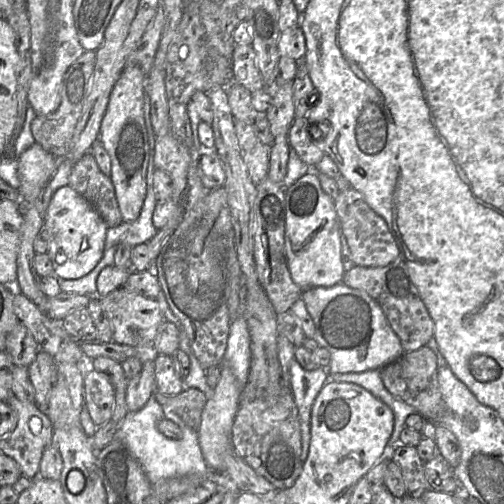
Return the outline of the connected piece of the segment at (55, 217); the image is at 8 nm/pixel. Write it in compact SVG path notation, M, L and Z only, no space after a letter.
M67 185L57 189L45 211L43 227L39 232L47 242L47 254L53 264L53 274L62 279L79 279L87 275L103 257L108 228L95 208L73 188Z

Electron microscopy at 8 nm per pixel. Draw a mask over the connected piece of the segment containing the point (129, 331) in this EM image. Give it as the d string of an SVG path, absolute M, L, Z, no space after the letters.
M124 287L98 298L111 323L113 341L130 346L153 348L155 337L164 321L156 299L145 297Z

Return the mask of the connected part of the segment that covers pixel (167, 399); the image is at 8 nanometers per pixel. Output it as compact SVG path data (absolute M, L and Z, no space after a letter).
M185 387L181 393L175 396L162 394L157 389L153 395L161 405L168 404L188 427L198 432L202 412L208 401L204 392L197 388Z

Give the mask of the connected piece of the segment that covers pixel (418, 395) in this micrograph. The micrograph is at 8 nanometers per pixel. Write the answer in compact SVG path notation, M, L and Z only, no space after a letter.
M427 345L404 352L400 358L381 368L380 374L384 386L394 397L414 407L417 413L435 425L441 423L445 400L438 381L437 357Z

